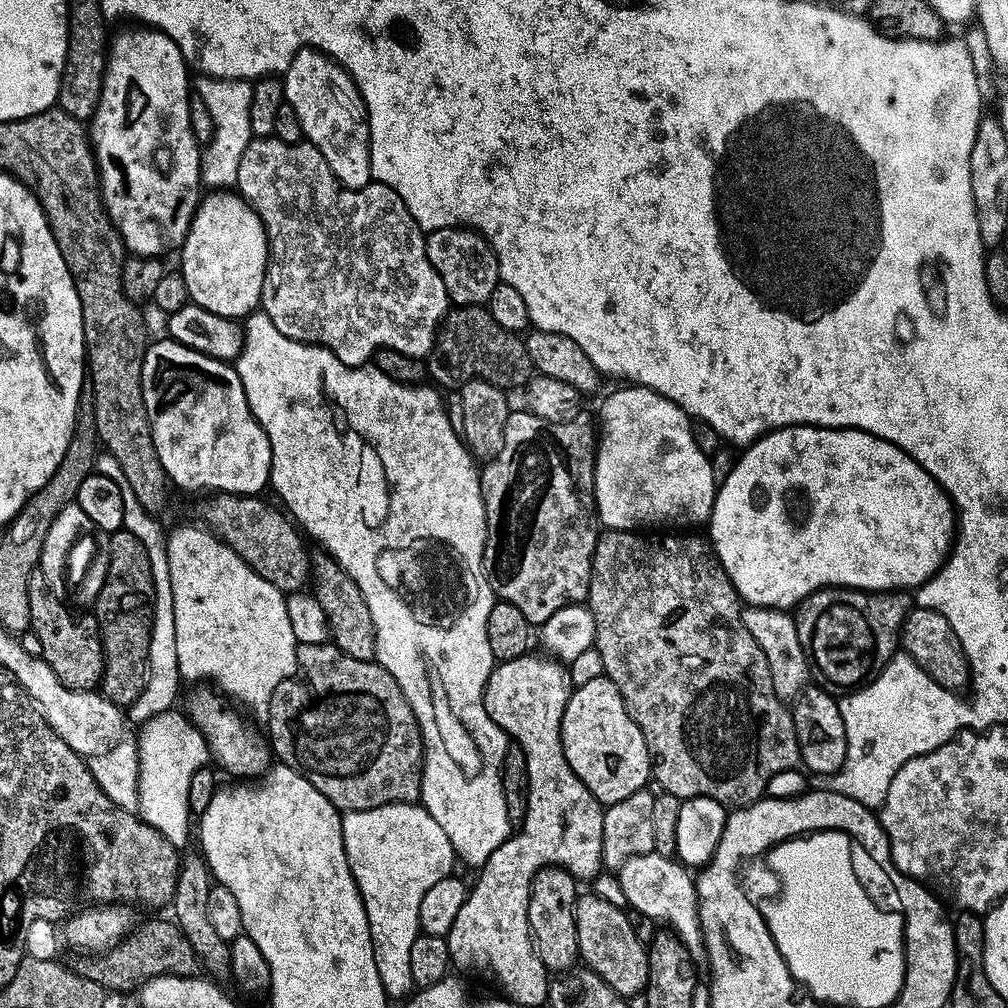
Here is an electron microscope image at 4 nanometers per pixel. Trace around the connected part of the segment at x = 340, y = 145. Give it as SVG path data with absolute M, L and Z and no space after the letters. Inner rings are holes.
M302 48L292 59L292 65L283 73L282 79L287 107L289 109L292 107L292 112L296 115L301 130L304 131L303 139L318 150L322 150L322 158L330 162L330 170L334 170L341 185L353 192L360 192L365 186L373 183L372 135L368 125L368 111L351 74L323 52L315 48Z

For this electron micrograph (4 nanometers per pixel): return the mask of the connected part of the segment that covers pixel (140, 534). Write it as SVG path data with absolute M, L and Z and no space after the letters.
M129 506L125 511L124 529L134 534L142 542L150 558L151 573L154 574L155 594L153 596L152 634L150 658L148 659L148 680L146 690L140 694L138 702L127 709L126 716L131 725L143 726L162 714L173 711L180 694L182 677L178 662L178 640L175 629L174 588L170 573L167 535L163 533L156 518L145 508Z

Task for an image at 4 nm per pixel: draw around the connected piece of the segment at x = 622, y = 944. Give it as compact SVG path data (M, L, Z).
M588 894L581 895L577 900L576 921L580 959L590 971L598 974L598 978L602 978L602 982L606 982L606 986L618 990L620 996L643 997L648 991L650 978L649 949L642 942L638 942L638 934L634 930L629 913L617 904Z

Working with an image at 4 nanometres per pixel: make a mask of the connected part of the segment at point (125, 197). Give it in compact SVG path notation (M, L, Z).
M147 26L133 27L133 32L124 32L113 39L108 54L108 69L104 75L102 98L98 102L98 110L90 121L90 139L92 151L96 154L96 167L100 169L100 188L104 195L104 206L109 218L116 225L124 247L132 256L167 257L167 252L179 253L184 247L186 238L192 229L192 220L202 199L202 177L200 175L200 157L202 146L195 140L190 120L190 100L194 95L193 89L188 89L188 71L190 65L185 60L182 50L166 34L157 32Z

